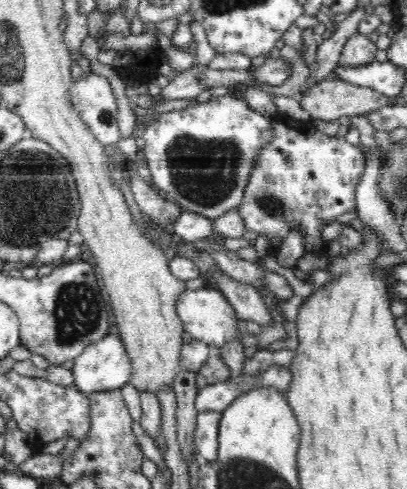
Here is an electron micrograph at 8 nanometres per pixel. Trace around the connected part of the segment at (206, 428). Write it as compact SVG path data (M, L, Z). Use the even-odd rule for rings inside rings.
M206 411L197 414L197 427L194 446L198 448L198 456L202 462L211 463L218 454L220 411Z

